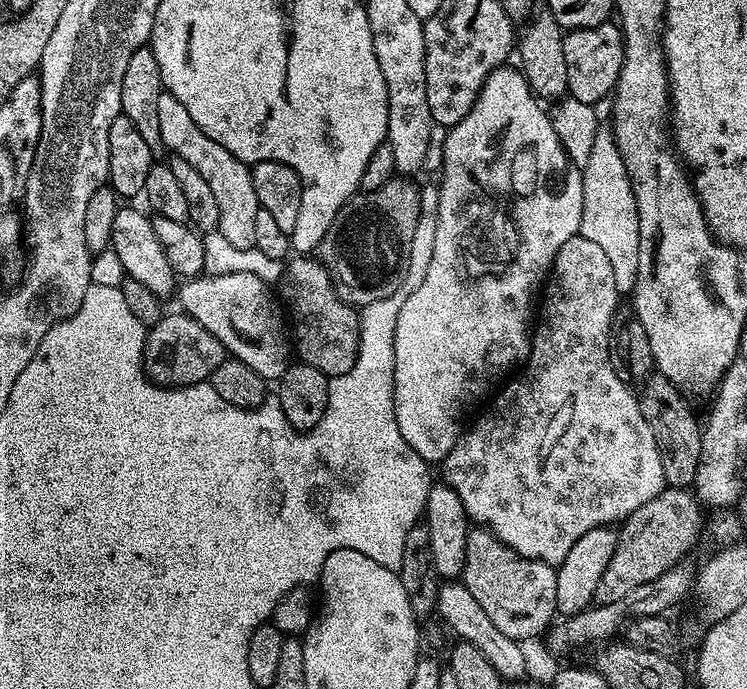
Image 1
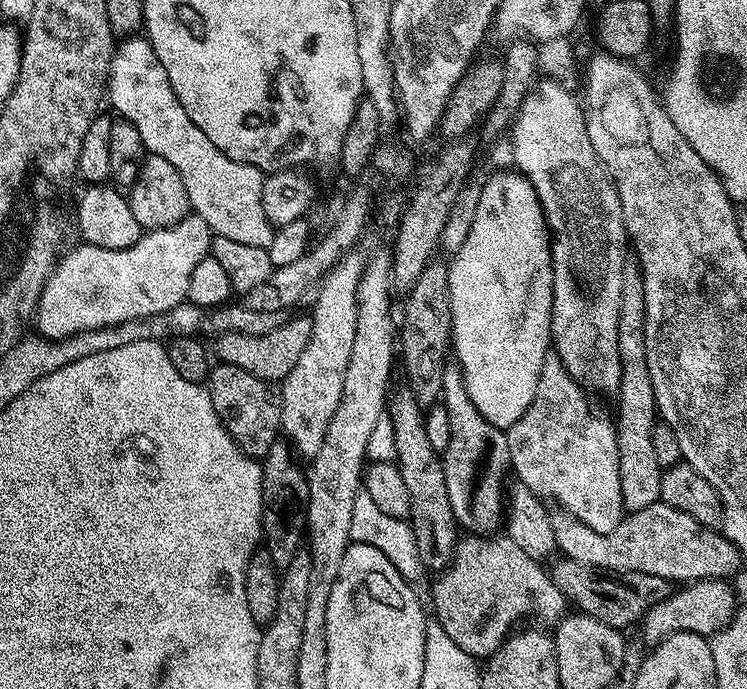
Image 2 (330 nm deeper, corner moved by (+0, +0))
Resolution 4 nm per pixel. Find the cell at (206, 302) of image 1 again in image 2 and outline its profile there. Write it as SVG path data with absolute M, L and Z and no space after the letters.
M190 214L169 228L156 232L145 231L134 246L122 250L106 250L93 244L81 243L73 252L65 251L52 269L52 275L44 283L40 303L36 305L34 328L41 336L63 339L76 332L91 328L105 328L126 320L141 320L154 314L162 314L186 300L186 264L184 268L184 232L208 232L208 224L202 217Z

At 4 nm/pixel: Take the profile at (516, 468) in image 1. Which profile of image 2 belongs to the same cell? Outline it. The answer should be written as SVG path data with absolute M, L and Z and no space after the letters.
M549 355L538 378L538 390L534 390L534 402L526 406L526 414L506 429L508 433L508 463L515 479L545 501L553 500L568 515L598 530L598 534L610 534L614 526L624 519L622 482L618 474L618 442L613 423L604 416L595 416L588 405L585 389L564 368L557 356Z

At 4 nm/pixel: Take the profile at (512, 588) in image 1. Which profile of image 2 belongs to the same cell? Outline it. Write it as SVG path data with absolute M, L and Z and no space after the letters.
M455 362L445 363L444 369L442 370L442 403L446 414L450 418L450 442L446 446L446 450L442 454L444 461L444 473L446 474L446 494L450 494L450 510L454 514L457 525L465 533L468 534L492 534L497 531L496 528L501 527L502 521L506 516L506 479L504 475L509 475L510 465L508 463L508 433L505 429L495 428L490 422L486 422L486 418L482 418L482 414L478 414L478 406L474 406L474 402L470 402L470 394L466 394L466 386L464 385L464 375L460 372L459 364Z

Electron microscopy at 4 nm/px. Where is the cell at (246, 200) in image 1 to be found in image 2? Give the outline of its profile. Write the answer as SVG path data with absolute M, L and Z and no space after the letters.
M133 34L115 45L106 77L106 100L112 103L111 111L119 119L128 120L134 130L138 130L145 149L151 155L166 158L166 162L178 170L186 186L186 198L190 198L190 209L207 222L209 233L231 238L233 242L243 242L246 246L266 249L270 246L274 229L262 211L265 173L246 162L234 162L234 158L226 158L226 154L222 154L222 150L218 150L218 146L214 146L214 142L210 142L210 138L206 138L206 134L202 134L202 130L190 122L190 114L182 110L182 102L178 102L174 94L174 86L170 86L170 78L166 78L166 70L162 62L158 62L158 54L154 54L152 43L143 35Z

